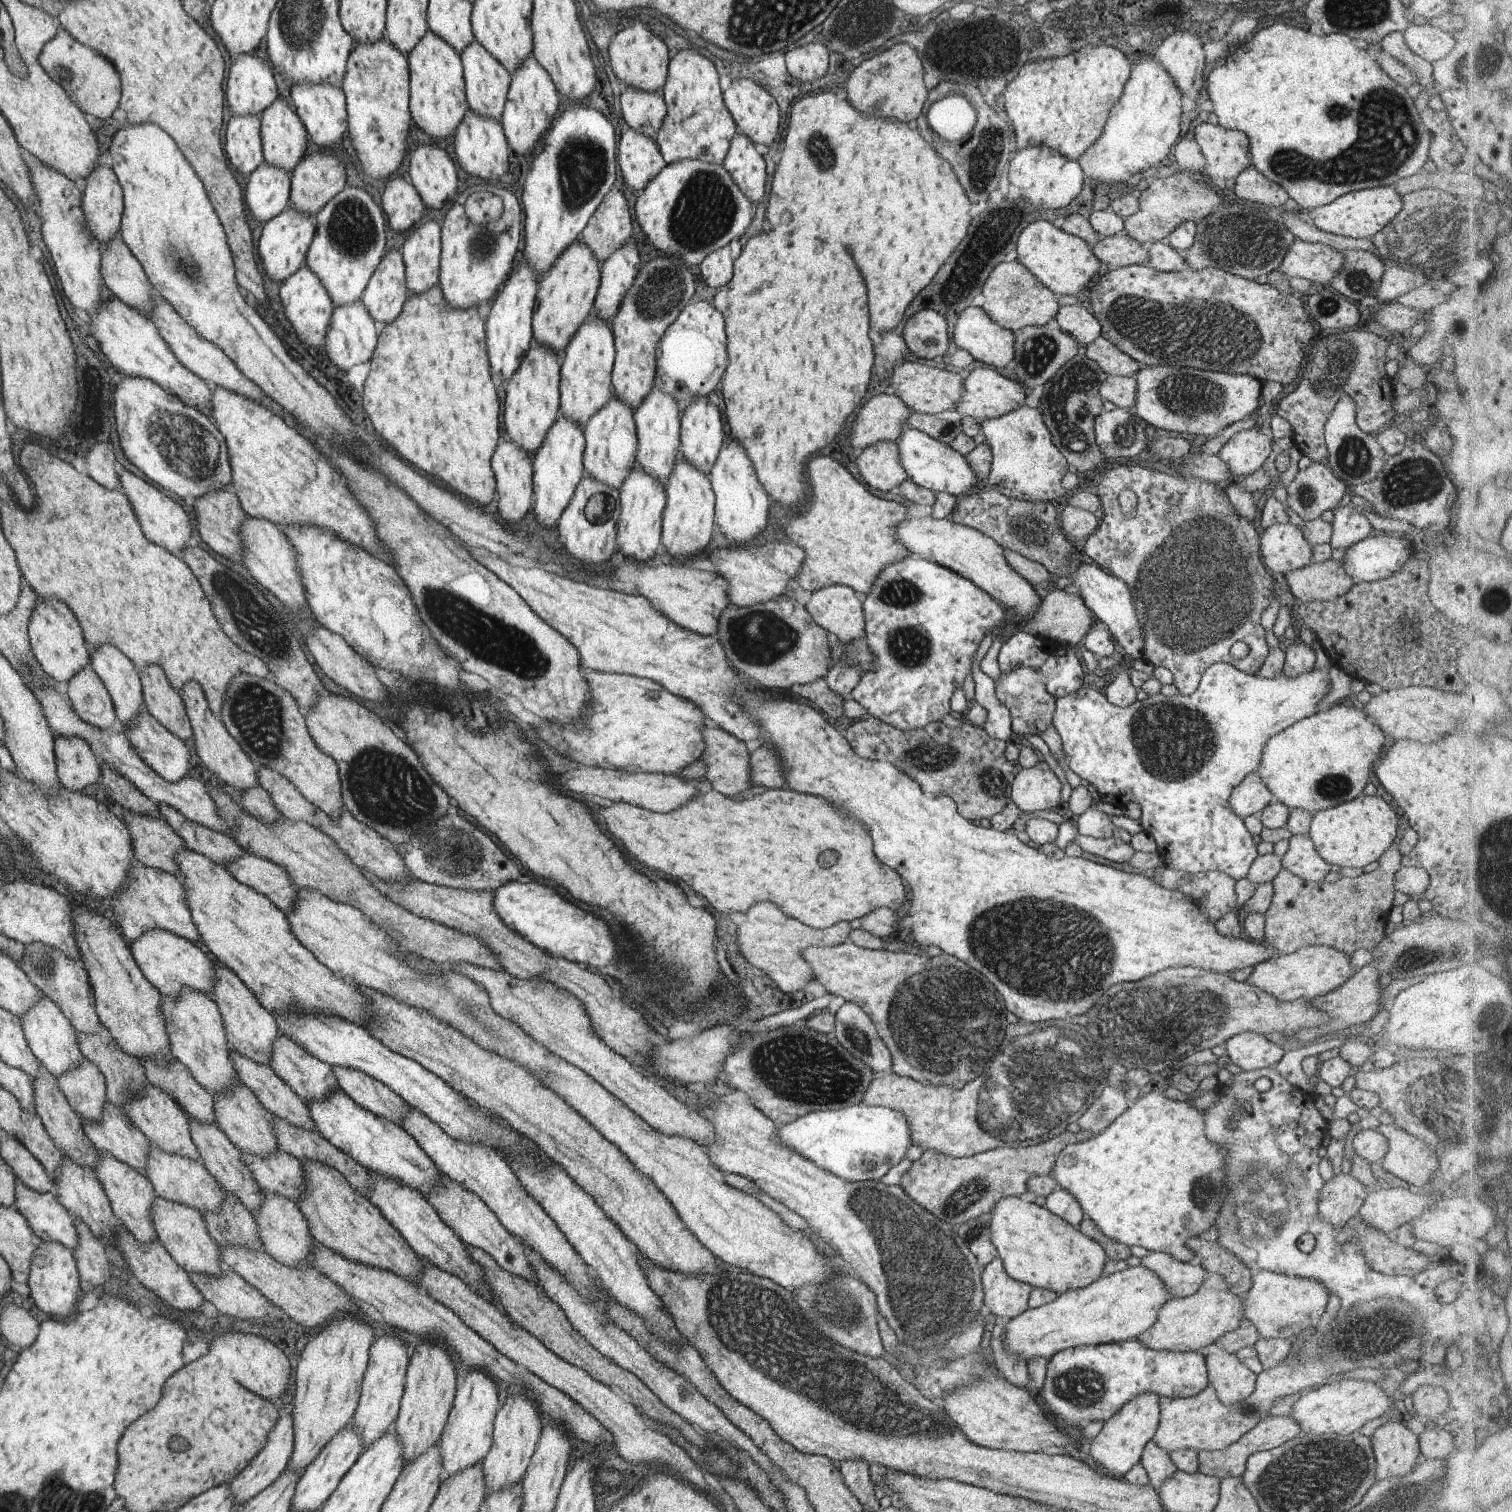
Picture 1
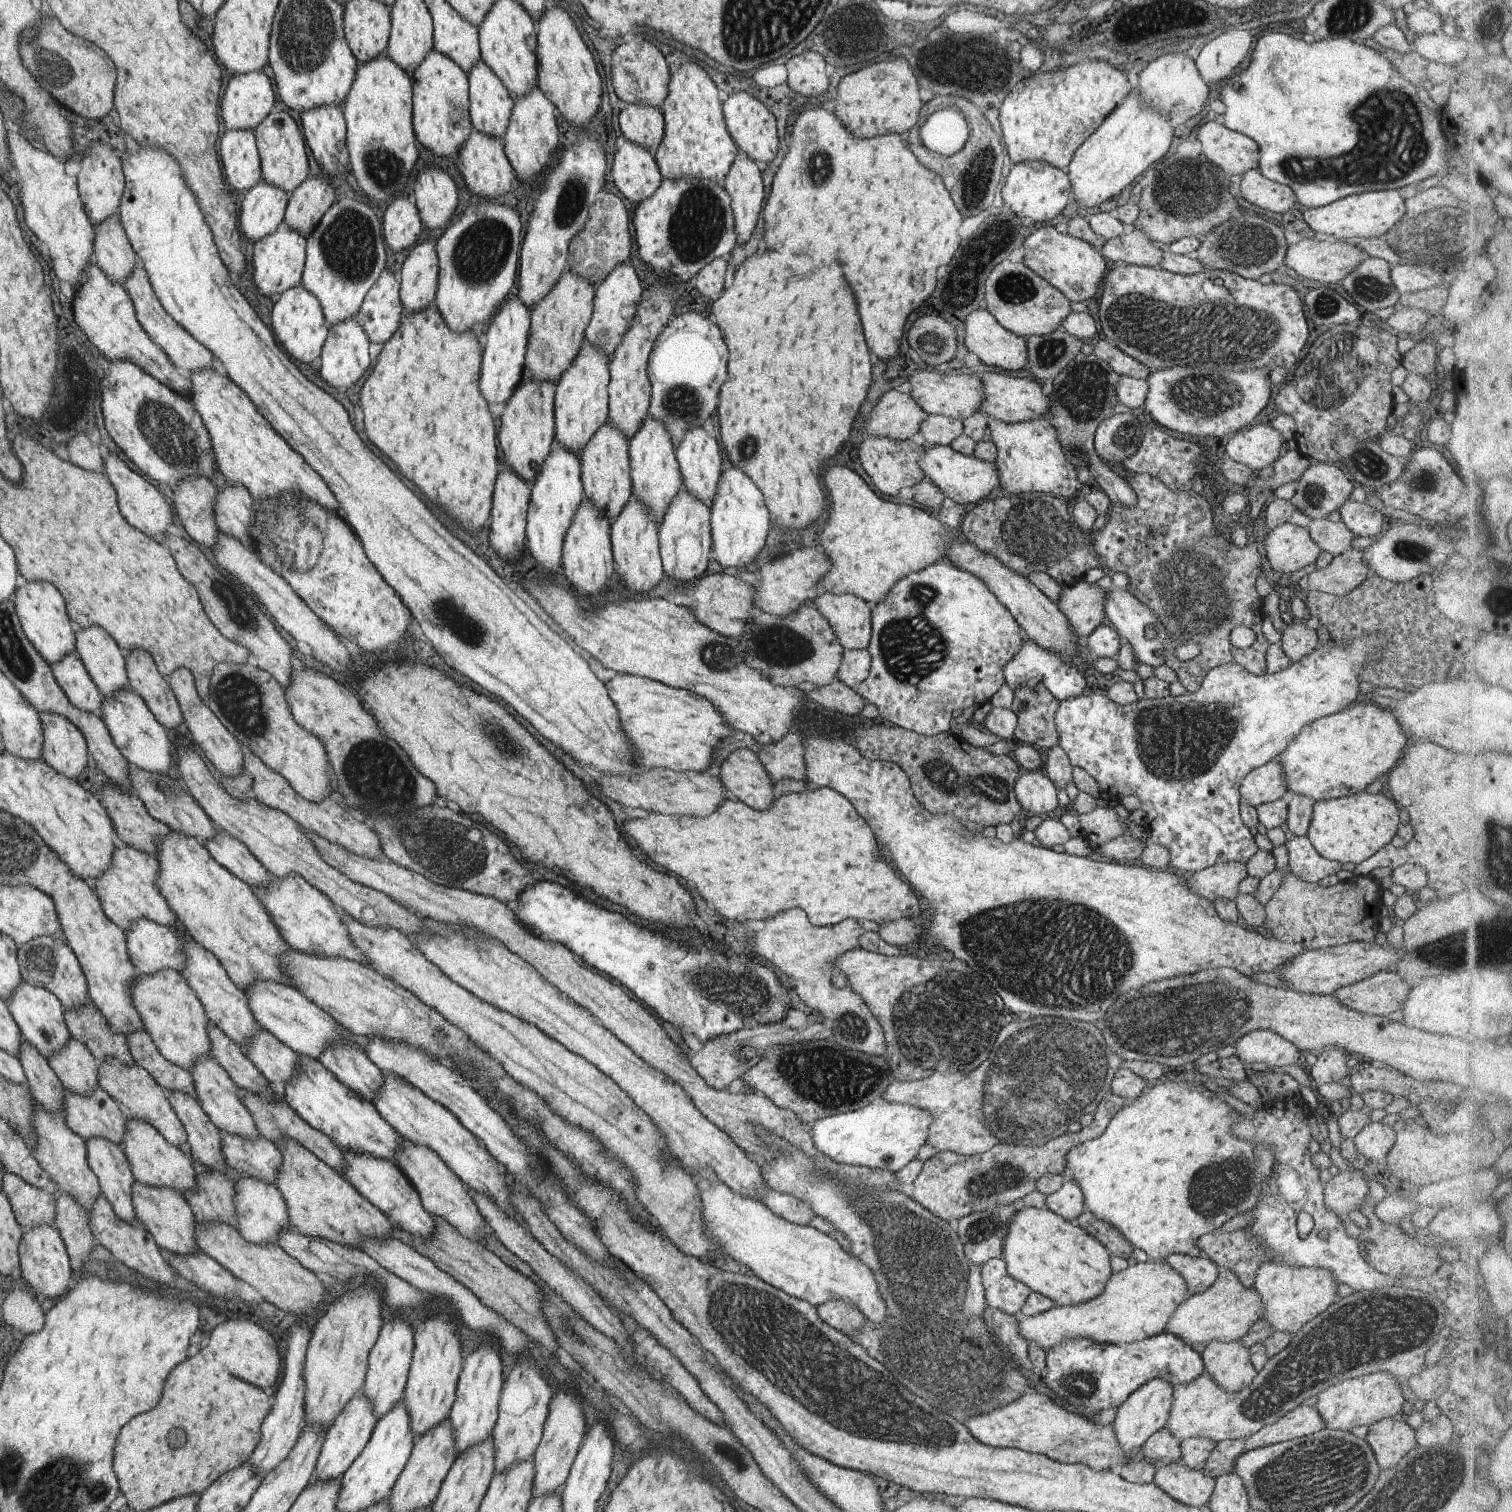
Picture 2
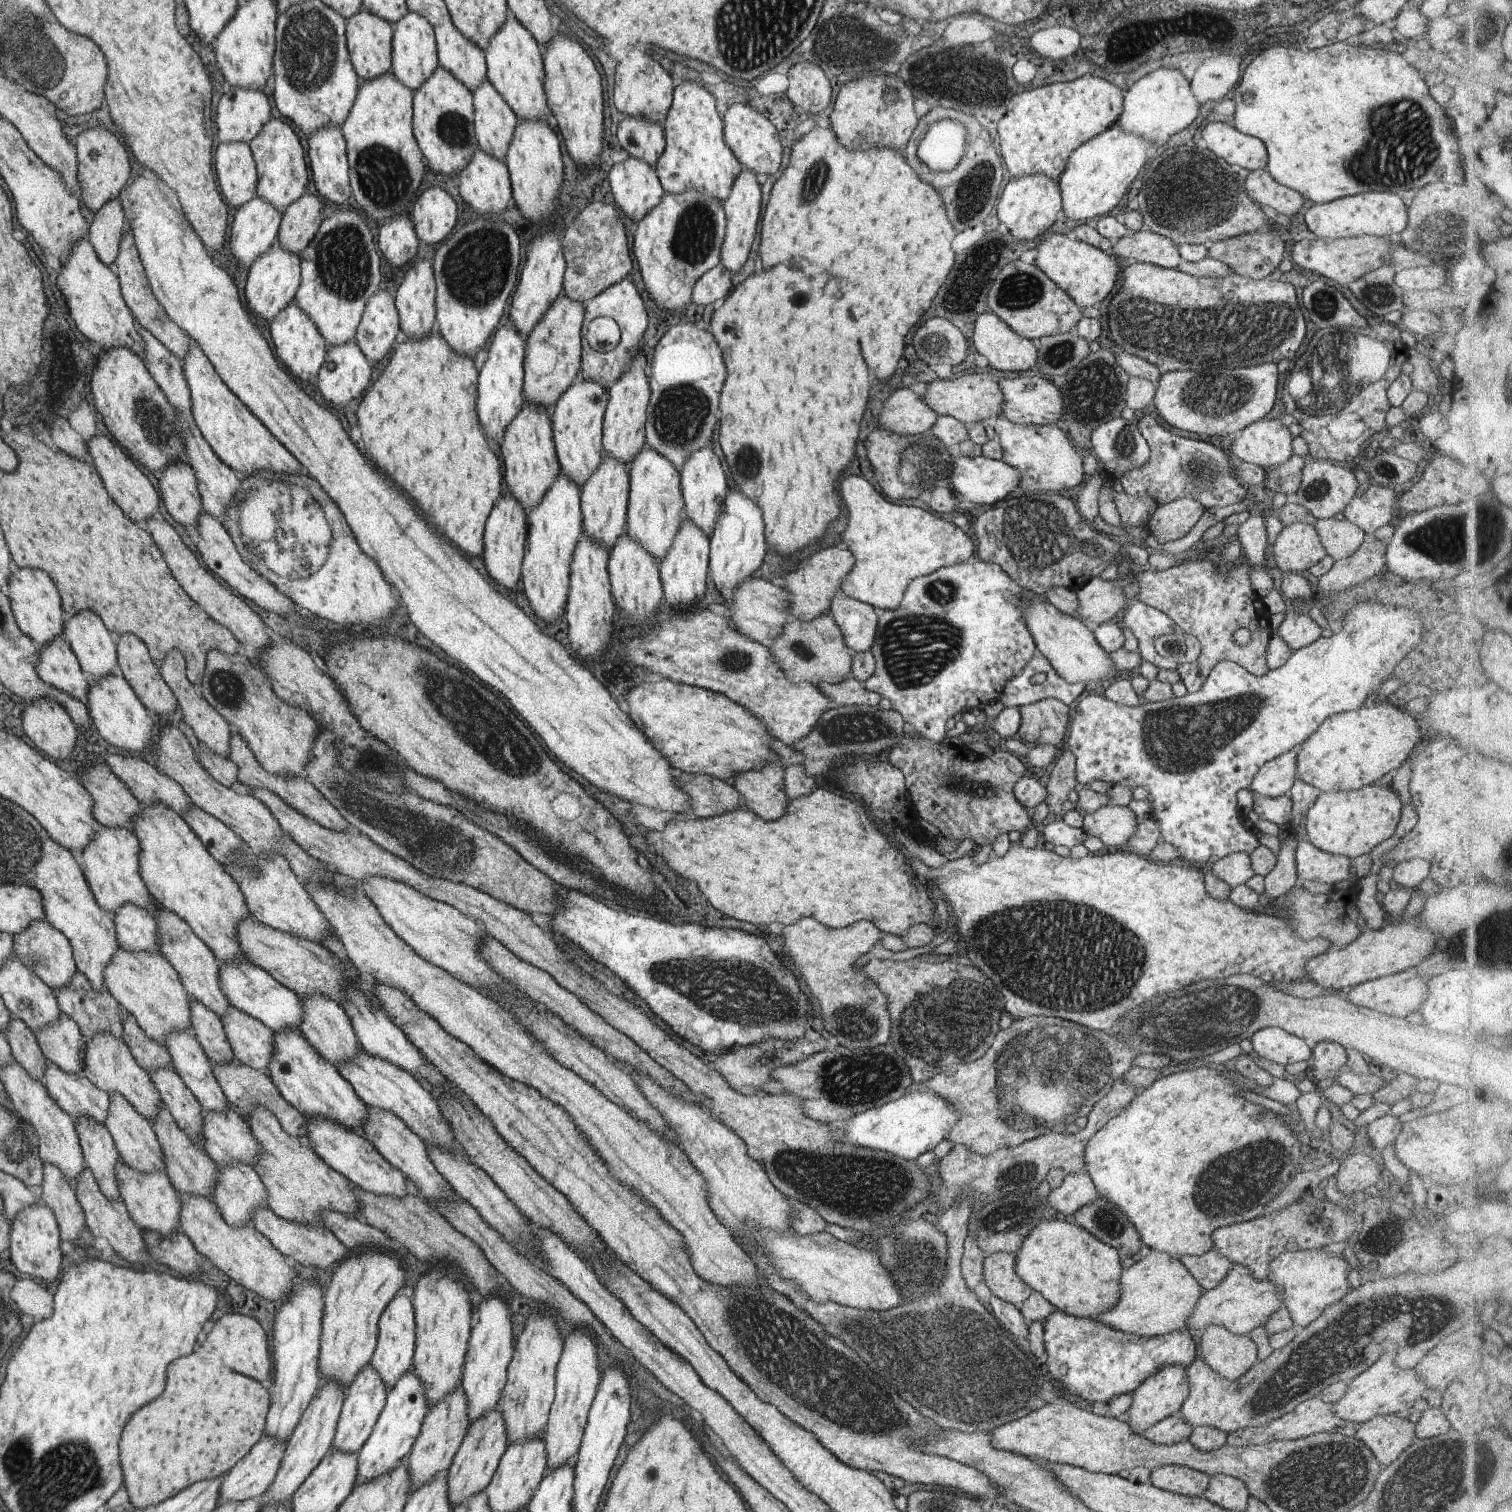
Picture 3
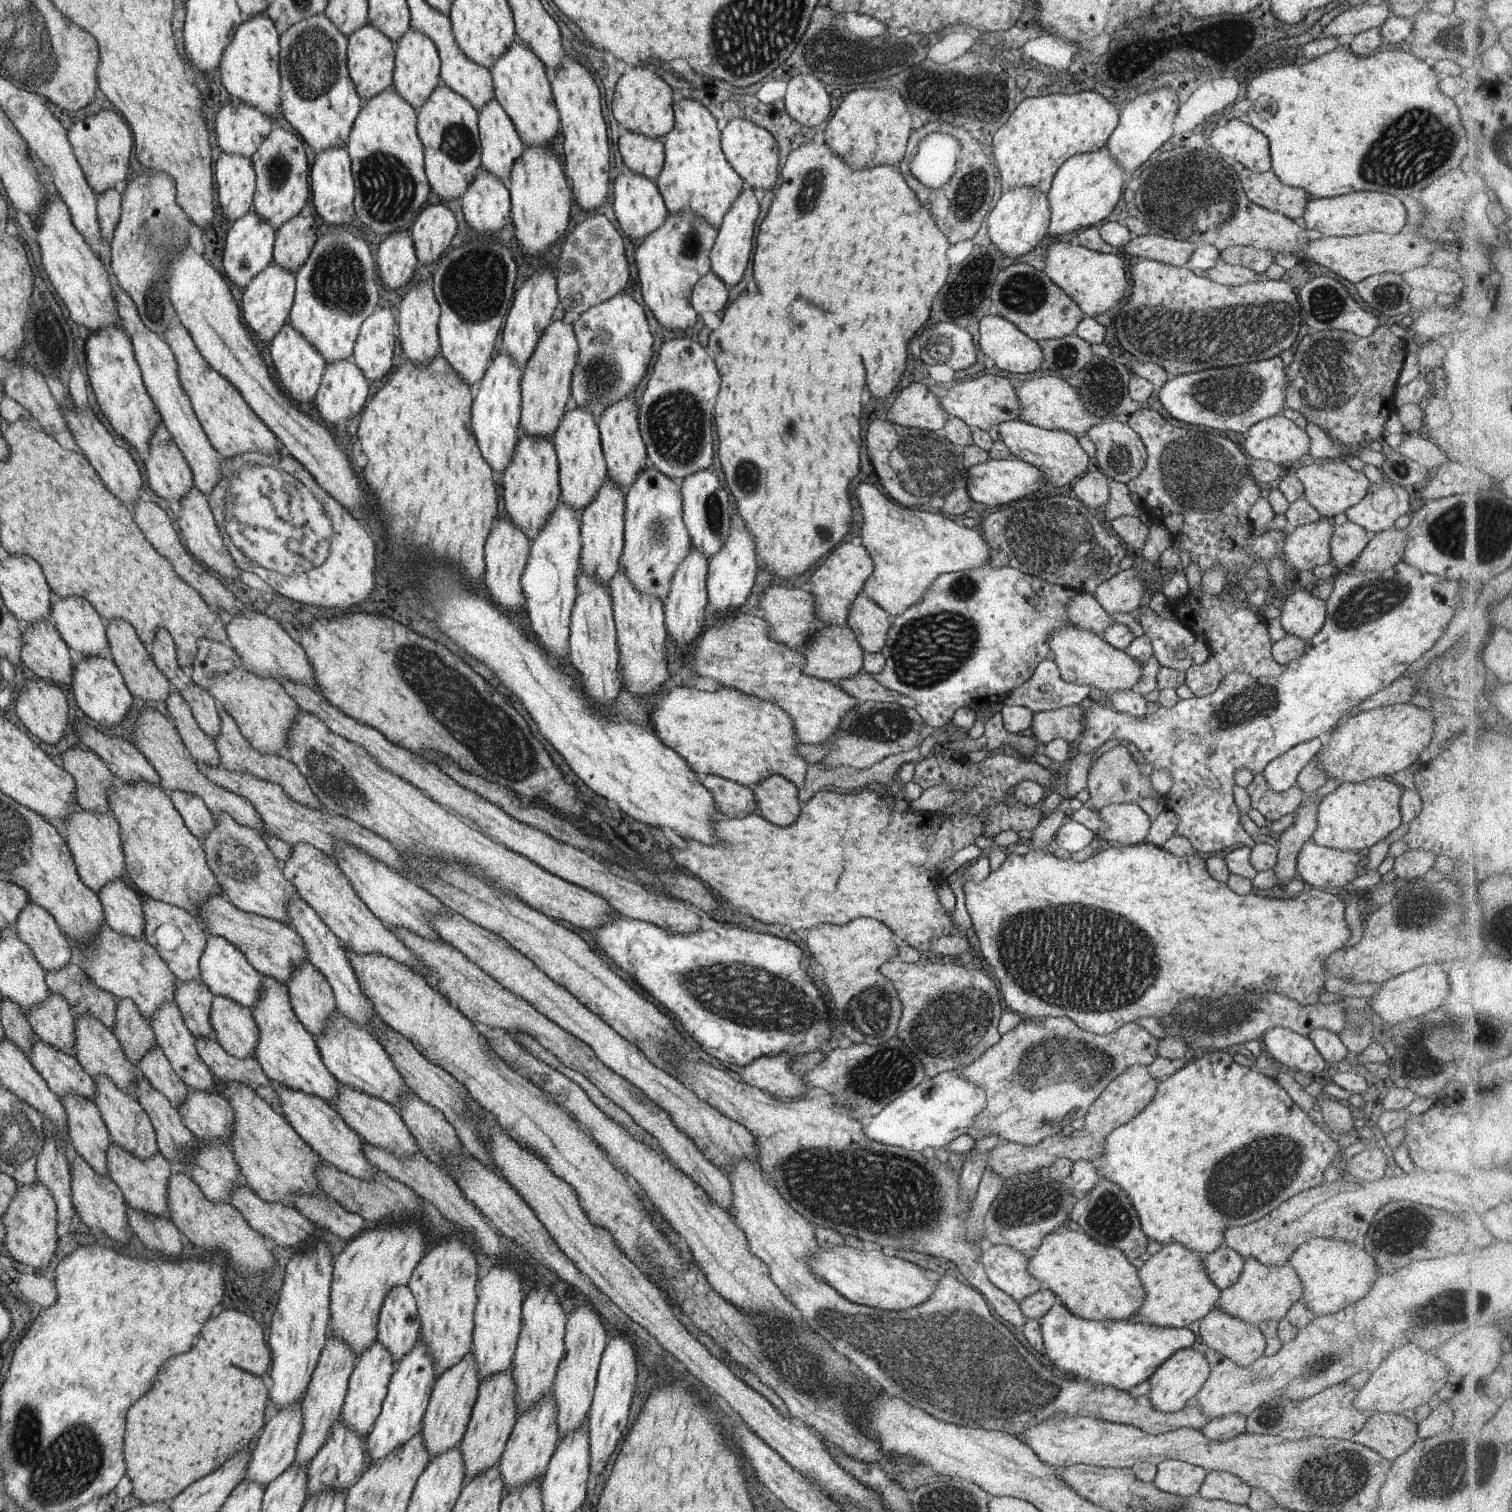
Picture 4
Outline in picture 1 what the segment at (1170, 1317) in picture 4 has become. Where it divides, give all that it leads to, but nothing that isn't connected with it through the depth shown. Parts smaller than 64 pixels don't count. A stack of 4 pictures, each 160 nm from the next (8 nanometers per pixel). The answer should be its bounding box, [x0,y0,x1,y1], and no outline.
[1004,1265,1169,1362]

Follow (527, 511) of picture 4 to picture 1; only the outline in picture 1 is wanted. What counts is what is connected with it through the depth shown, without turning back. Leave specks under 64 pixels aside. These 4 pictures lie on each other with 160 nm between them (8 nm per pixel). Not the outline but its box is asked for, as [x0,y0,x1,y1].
[501,342,561,455]

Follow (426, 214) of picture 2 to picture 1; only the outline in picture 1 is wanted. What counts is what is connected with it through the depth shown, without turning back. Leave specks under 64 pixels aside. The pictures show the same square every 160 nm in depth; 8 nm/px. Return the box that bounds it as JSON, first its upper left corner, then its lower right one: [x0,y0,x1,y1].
[407,145,457,208]

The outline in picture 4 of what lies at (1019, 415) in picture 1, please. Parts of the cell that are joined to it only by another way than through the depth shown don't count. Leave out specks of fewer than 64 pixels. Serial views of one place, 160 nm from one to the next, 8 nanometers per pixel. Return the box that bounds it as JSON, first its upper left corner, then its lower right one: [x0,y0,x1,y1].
[997,419,1093,486]

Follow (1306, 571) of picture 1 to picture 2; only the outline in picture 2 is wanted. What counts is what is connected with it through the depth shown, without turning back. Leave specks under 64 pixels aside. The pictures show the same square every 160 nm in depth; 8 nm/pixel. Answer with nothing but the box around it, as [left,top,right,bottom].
[1296,548,1371,596]

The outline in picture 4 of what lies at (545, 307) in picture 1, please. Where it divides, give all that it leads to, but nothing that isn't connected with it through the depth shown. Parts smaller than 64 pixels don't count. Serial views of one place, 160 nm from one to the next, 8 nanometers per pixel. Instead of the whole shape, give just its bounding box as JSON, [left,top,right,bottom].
[518,321,578,439]

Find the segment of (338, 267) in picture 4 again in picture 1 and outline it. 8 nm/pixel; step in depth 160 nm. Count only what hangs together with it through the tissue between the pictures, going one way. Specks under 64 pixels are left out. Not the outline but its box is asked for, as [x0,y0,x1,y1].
[305,188,385,307]

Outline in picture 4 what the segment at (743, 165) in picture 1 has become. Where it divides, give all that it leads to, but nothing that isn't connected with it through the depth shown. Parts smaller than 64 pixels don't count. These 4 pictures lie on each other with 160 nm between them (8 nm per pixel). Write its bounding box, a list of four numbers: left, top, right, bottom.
[708,183,759,289]

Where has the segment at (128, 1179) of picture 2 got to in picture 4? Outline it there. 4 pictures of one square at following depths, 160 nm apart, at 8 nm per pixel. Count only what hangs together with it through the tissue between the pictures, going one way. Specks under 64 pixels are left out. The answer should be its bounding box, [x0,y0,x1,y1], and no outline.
[61,1093,111,1175]

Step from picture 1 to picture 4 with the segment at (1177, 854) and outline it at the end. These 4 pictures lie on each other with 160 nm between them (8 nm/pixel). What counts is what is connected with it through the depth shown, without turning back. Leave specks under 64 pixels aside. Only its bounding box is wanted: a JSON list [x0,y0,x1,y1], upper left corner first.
[1078,561,1487,857]

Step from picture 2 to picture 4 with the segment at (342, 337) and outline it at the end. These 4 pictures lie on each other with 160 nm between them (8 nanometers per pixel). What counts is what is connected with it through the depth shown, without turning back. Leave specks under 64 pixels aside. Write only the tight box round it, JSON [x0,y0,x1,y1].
[312,359,367,425]

